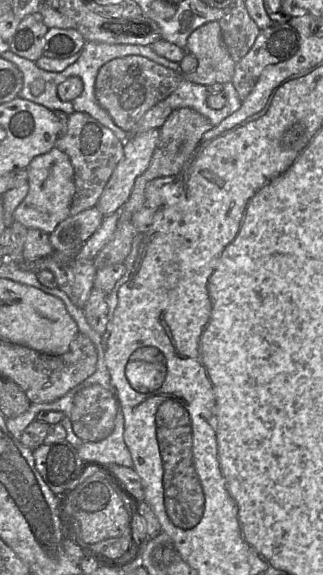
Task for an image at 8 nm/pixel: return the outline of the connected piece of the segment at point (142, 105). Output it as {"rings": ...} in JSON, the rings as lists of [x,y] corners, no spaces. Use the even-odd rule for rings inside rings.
{"rings":[[[127,55],[101,66],[95,80],[95,95],[114,123],[129,132],[150,108],[172,94],[182,79],[181,71],[167,68],[141,55]]]}

